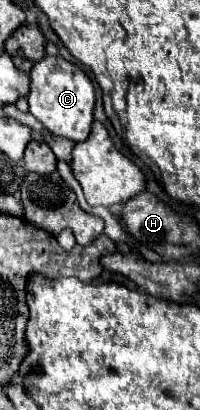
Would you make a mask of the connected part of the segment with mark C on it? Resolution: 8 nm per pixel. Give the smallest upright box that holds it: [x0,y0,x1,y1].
[27,56,95,142]

